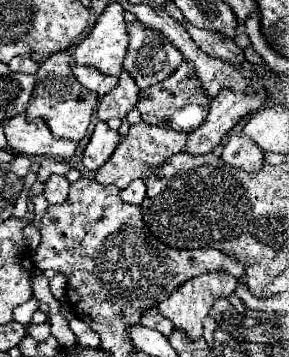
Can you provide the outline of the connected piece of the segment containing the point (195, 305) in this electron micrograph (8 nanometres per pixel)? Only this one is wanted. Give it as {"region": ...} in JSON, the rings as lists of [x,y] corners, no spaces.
{"region":[[[202,273],[200,277],[192,277],[192,279],[188,279],[188,283],[182,283],[180,287],[176,287],[168,295],[168,299],[158,305],[158,311],[164,317],[168,317],[176,329],[186,331],[186,335],[190,339],[198,339],[198,337],[202,337],[202,323],[204,323],[214,299],[226,297],[228,293],[232,293],[236,289],[236,283],[238,283],[236,277],[232,277],[228,273]]]}

